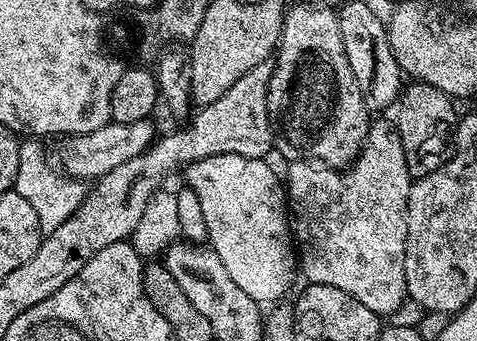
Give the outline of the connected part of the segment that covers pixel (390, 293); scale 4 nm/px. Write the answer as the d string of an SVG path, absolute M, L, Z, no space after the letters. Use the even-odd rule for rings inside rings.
M377 117L372 120L369 124L369 132L367 137L363 141L360 153L357 154L357 158L353 160L351 166L348 169L338 169L335 167L329 167L325 163L317 163L314 159L298 159L296 161L290 162L289 167L286 171L283 171L283 186L285 188L285 193L287 196L287 210L289 213L289 218L291 220L291 234L296 247L299 252L299 271L302 276L306 275L306 280L309 283L318 283L319 285L331 285L335 289L343 289L343 293L347 293L351 297L355 297L355 301L359 301L363 305L367 305L367 309L371 309L379 317L389 317L392 316L394 311L400 309L401 304L405 302L407 296L405 294L405 246L407 245L407 209L409 208L409 188L411 186L411 176L409 170L407 169L407 157L403 157L403 141L399 137L399 129L397 128L396 122L392 118L381 119L385 117Z

